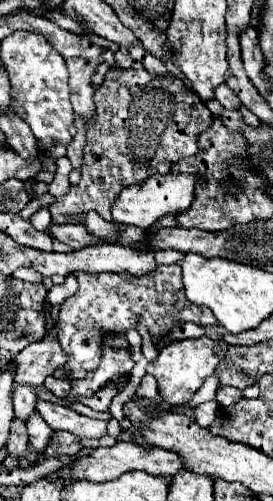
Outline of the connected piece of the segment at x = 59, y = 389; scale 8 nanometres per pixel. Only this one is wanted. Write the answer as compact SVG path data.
M49 376L45 379L45 388L52 391L56 397L64 398L71 389L71 383L67 380L56 379Z

